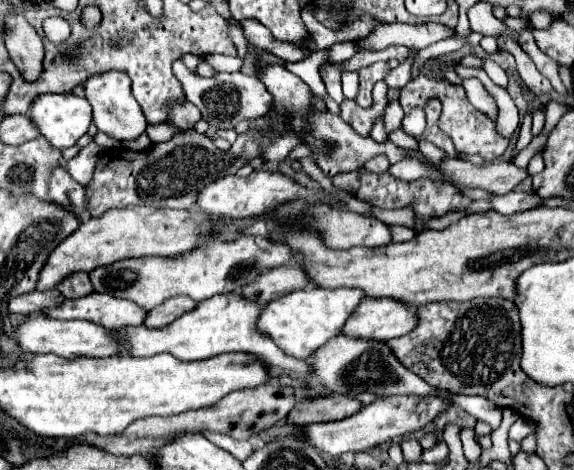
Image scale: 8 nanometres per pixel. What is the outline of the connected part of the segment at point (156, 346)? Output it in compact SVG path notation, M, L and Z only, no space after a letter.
M238 292L228 294L216 294L204 302L200 302L192 312L180 316L180 320L174 320L168 328L122 328L122 346L132 356L156 356L162 352L172 354L178 360L192 362L192 360L206 360L212 356L218 356L222 352L248 352L254 356L264 358L270 366L276 366L293 379L306 379L310 376L310 365L306 361L296 360L287 356L274 340L264 332L258 330L258 318L262 314L264 306L260 306L256 300L248 300Z

